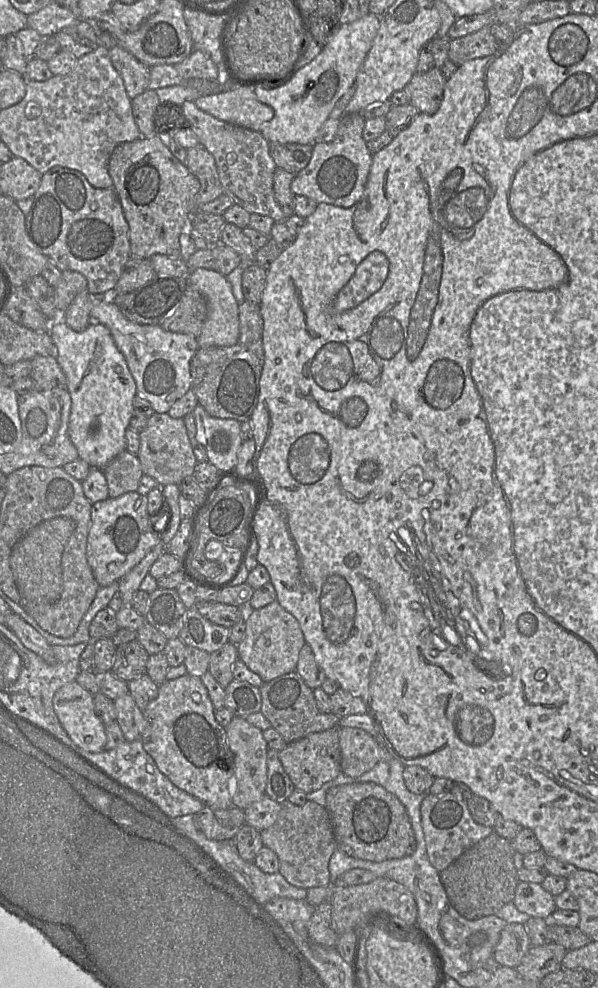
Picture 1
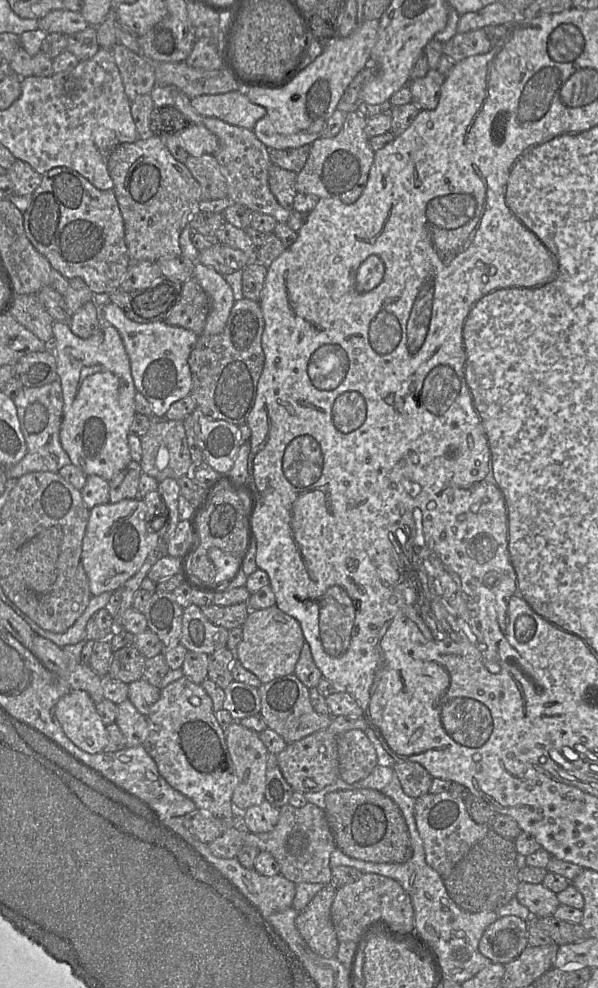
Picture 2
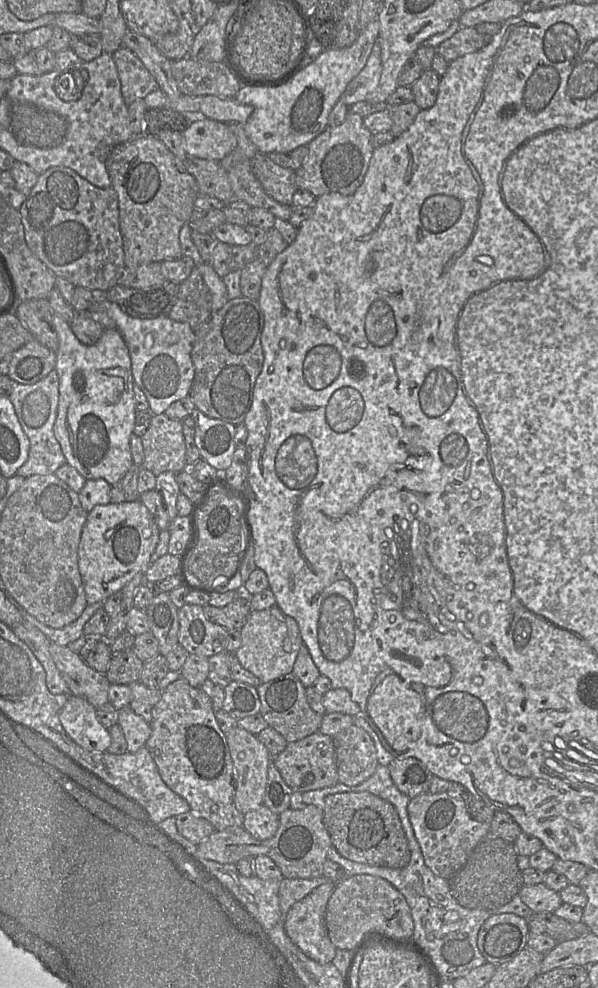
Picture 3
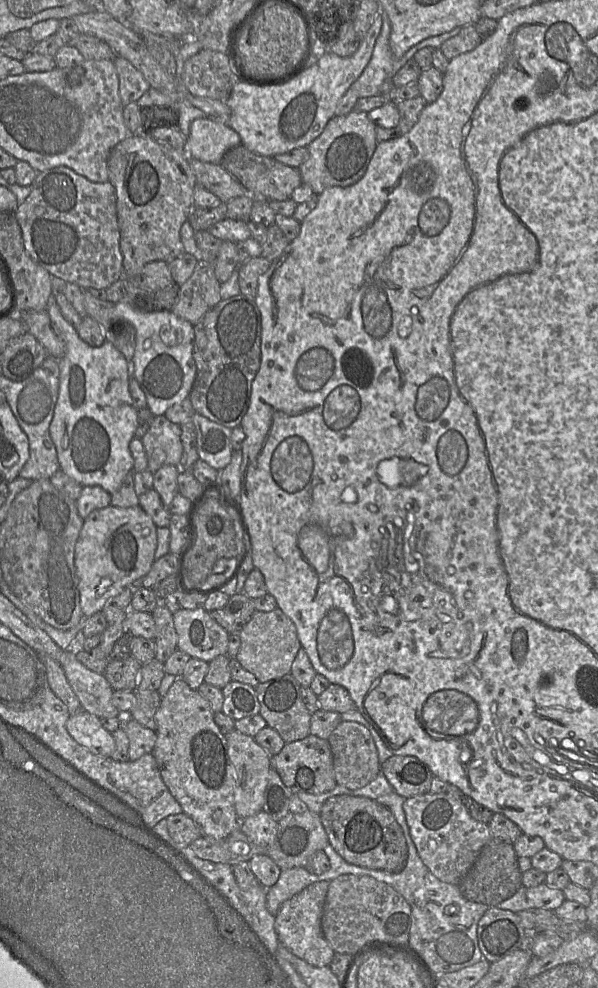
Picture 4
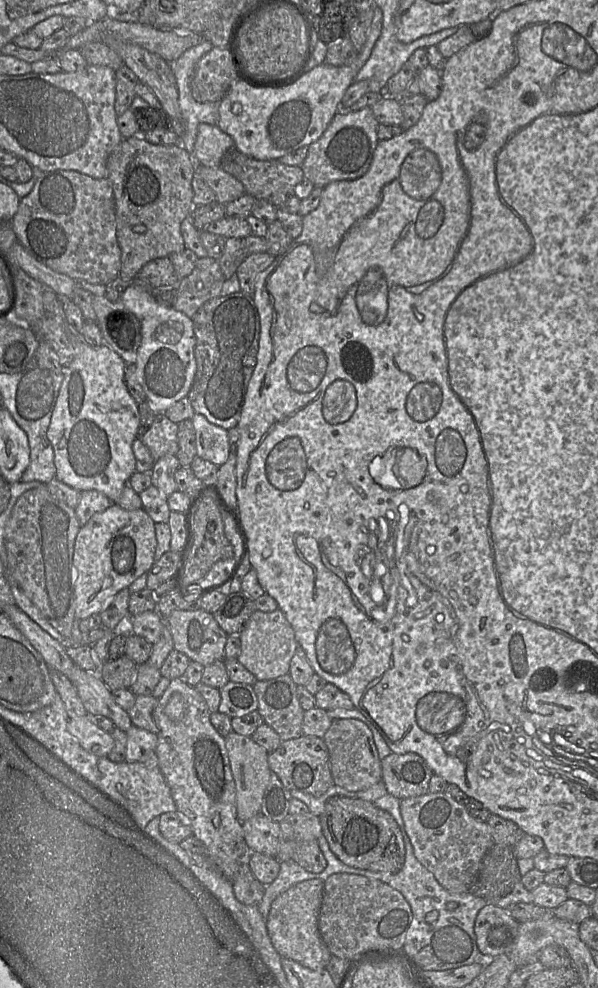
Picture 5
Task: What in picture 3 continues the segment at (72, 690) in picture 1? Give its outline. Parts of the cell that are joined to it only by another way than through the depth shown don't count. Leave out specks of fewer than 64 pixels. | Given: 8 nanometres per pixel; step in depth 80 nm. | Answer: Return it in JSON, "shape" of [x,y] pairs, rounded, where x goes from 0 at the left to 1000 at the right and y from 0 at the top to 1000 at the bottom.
{"shape":[[[115,703],[99,728],[109,741],[142,759],[176,761],[186,754],[182,739],[164,729],[161,717],[140,706]]]}

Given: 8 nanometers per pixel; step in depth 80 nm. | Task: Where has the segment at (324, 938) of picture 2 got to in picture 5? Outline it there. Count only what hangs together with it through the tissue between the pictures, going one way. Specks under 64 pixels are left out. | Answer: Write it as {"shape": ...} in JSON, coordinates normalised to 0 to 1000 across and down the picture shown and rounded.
{"shape":[[[530,889],[503,892],[468,905],[455,913],[445,928],[448,946],[468,968],[495,973],[518,981],[543,980],[555,969],[532,939],[540,903],[542,892]]]}

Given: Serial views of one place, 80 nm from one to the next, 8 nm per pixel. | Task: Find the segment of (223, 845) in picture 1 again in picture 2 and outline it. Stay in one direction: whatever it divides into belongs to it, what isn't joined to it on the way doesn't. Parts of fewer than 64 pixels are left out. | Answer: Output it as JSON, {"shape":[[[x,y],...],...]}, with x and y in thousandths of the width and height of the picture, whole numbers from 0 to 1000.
{"shape":[[[306,827],[281,828],[269,833],[286,838],[291,842],[301,845],[311,852],[314,852],[339,868],[375,889],[378,889],[445,930],[462,923],[473,922],[488,917],[490,909],[493,907],[493,897],[488,892],[480,891],[468,884],[460,887],[440,887],[426,880],[408,879],[396,867],[386,869],[371,869],[358,866],[348,854],[338,853],[326,849],[308,837]]]}

